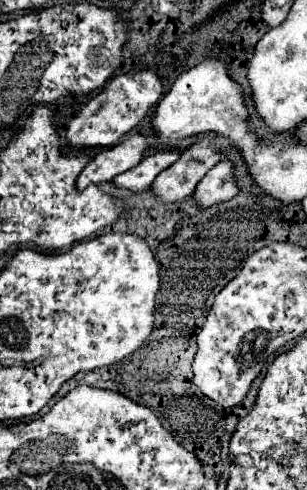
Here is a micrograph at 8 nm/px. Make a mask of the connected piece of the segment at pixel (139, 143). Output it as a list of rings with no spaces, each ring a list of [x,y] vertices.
[[[128,135],[112,149],[104,149],[82,169],[76,179],[78,189],[86,189],[88,185],[100,185],[112,181],[116,175],[132,169],[142,161],[146,151],[146,137],[144,135]]]

